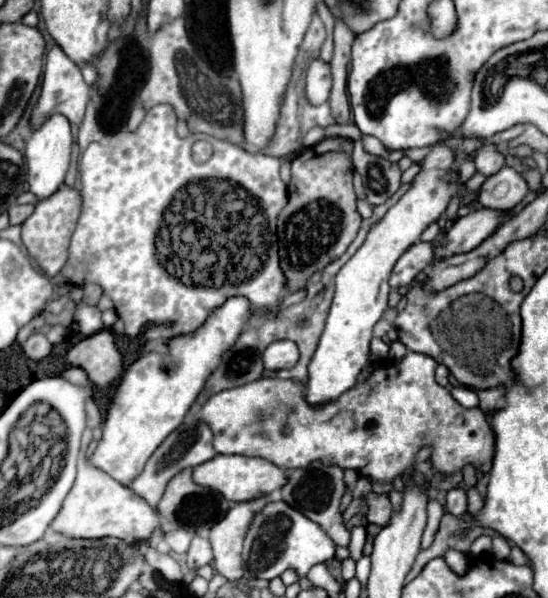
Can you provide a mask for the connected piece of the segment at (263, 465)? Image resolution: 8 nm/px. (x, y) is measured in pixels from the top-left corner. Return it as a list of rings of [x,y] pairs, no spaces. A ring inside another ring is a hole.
[[[215,455],[211,461],[201,463],[193,469],[193,479],[197,485],[215,489],[233,503],[245,503],[251,499],[267,497],[279,491],[283,483],[287,483],[287,475],[281,467],[261,457],[243,457],[243,455]]]

